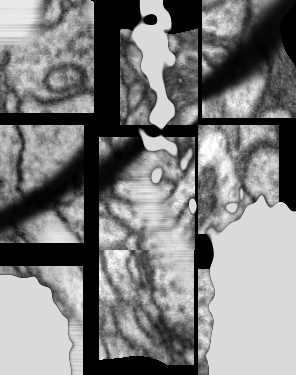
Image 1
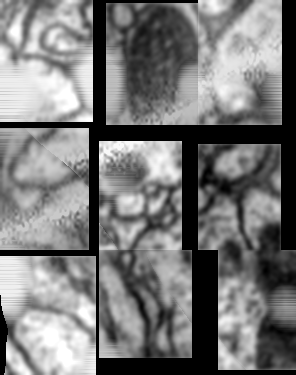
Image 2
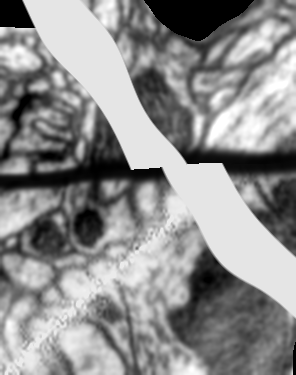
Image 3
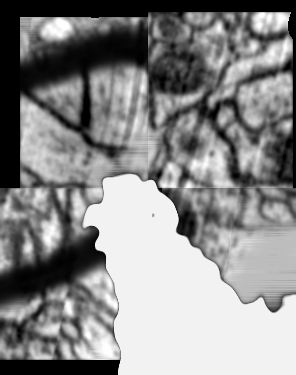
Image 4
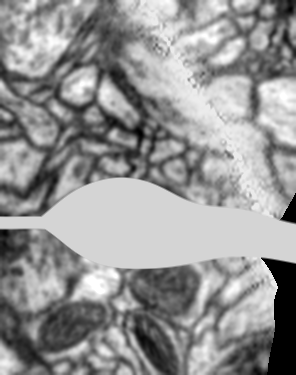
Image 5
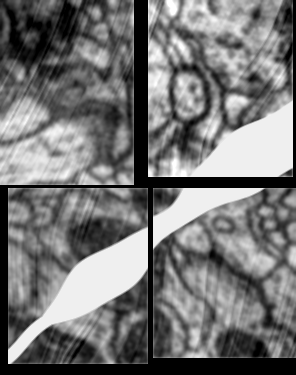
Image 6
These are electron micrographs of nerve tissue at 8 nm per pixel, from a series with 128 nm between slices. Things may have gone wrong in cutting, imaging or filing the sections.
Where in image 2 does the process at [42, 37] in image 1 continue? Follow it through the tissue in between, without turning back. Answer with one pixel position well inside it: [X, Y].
[64, 7]

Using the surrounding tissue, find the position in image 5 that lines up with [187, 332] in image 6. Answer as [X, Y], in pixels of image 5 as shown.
[117, 314]

